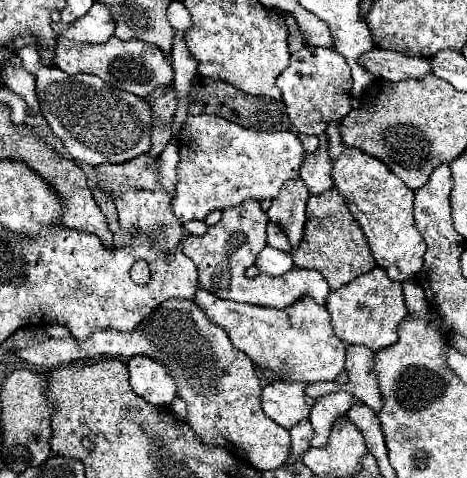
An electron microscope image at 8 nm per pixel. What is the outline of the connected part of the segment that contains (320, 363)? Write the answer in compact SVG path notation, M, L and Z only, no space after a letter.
M199 288L195 302L207 312L207 318L229 332L235 348L245 352L255 364L271 368L283 382L319 382L335 380L345 364L345 344L335 336L329 312L315 300L301 298L285 310L249 306L221 300Z

